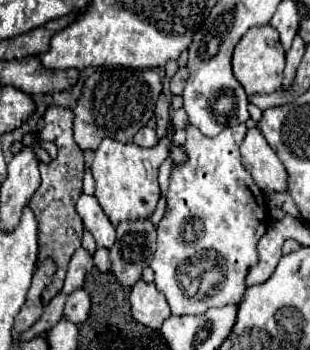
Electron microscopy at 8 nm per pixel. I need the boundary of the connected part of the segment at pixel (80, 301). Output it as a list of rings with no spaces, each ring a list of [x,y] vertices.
[[[80,288],[76,292],[72,292],[66,300],[66,306],[64,306],[64,316],[66,320],[74,322],[74,324],[82,324],[86,318],[88,318],[88,312],[90,312],[90,298],[88,294]]]

